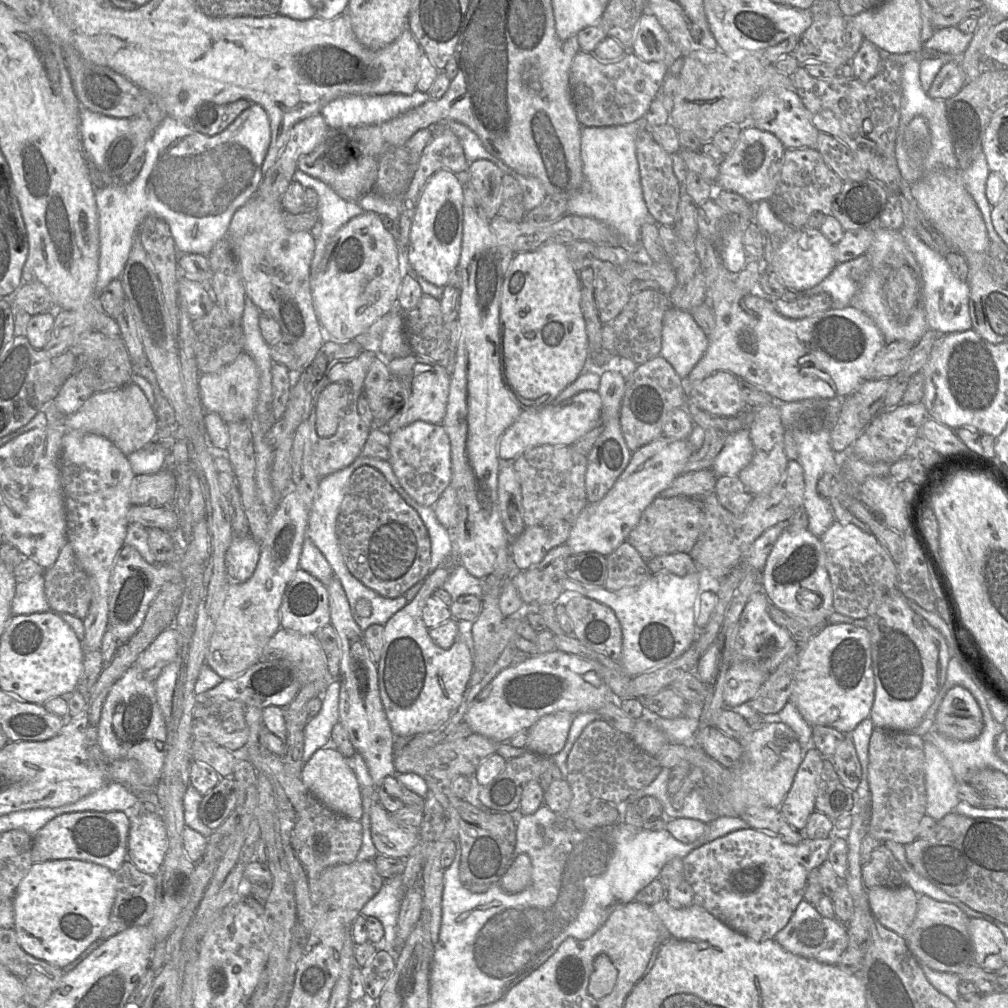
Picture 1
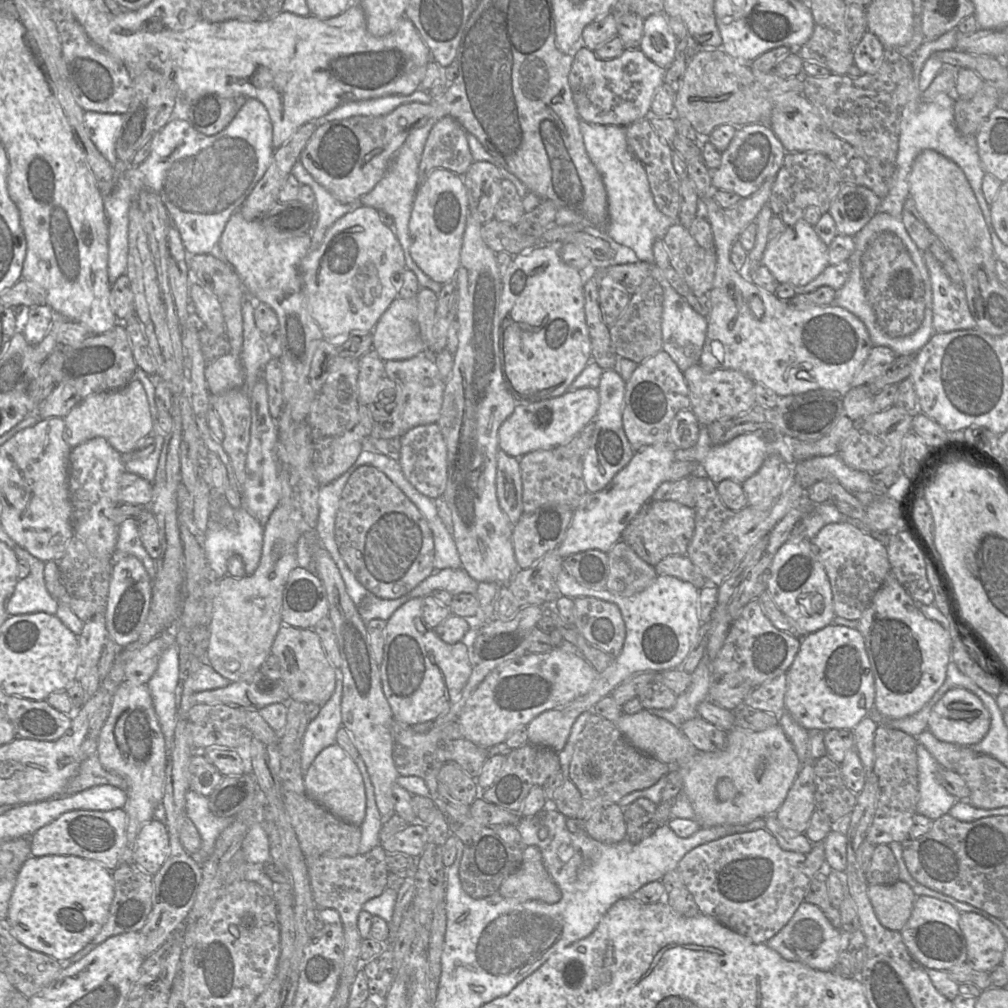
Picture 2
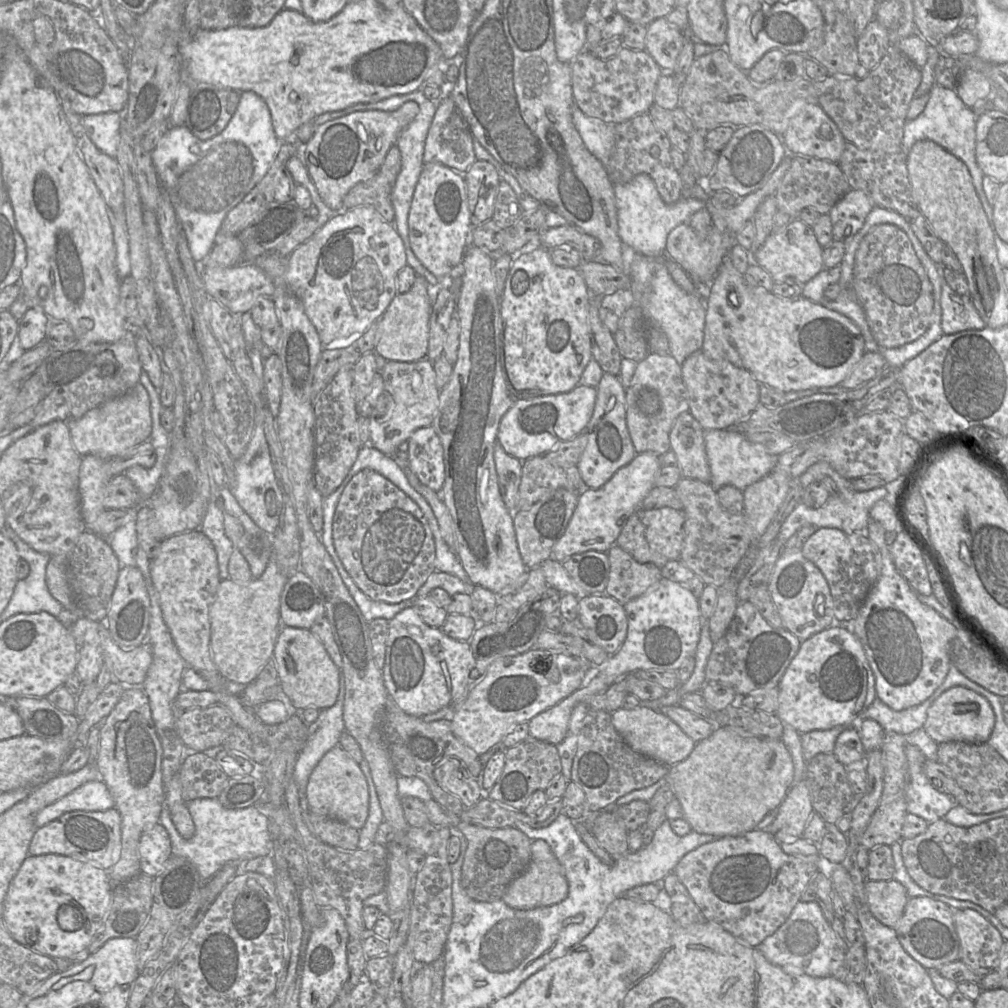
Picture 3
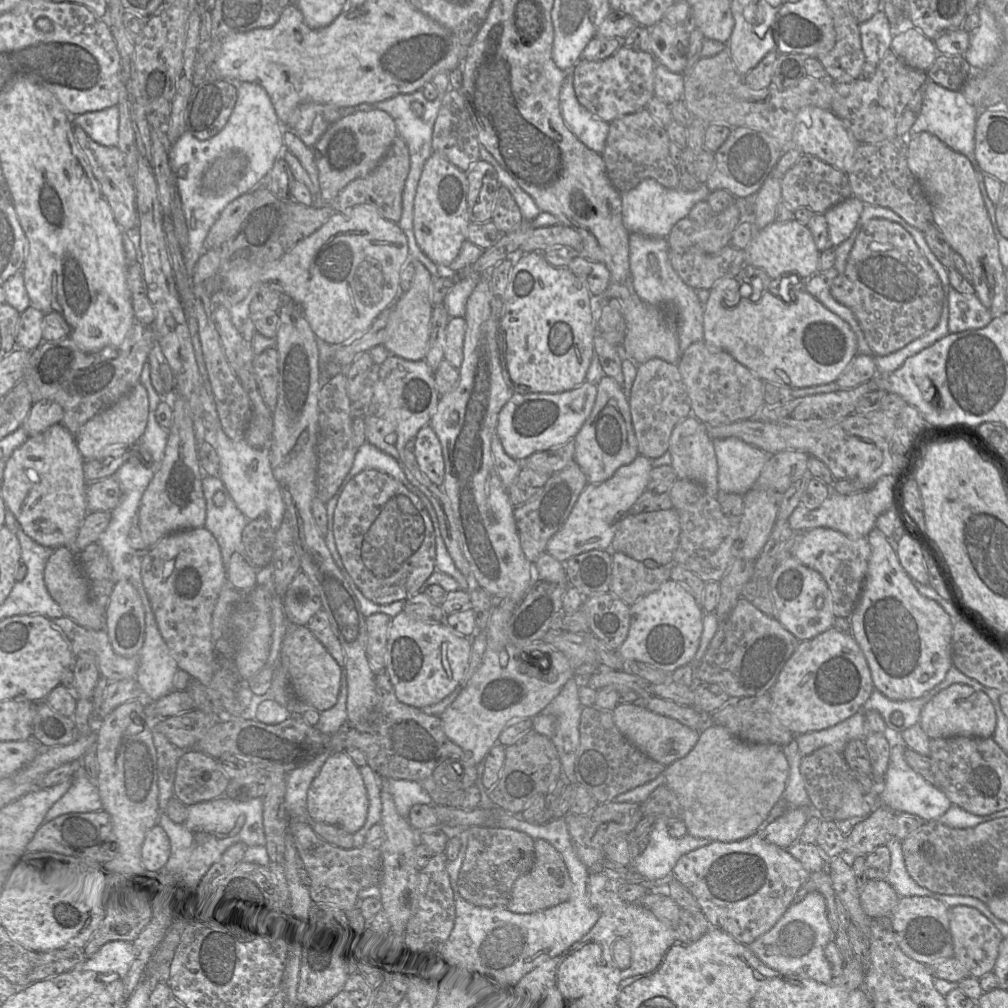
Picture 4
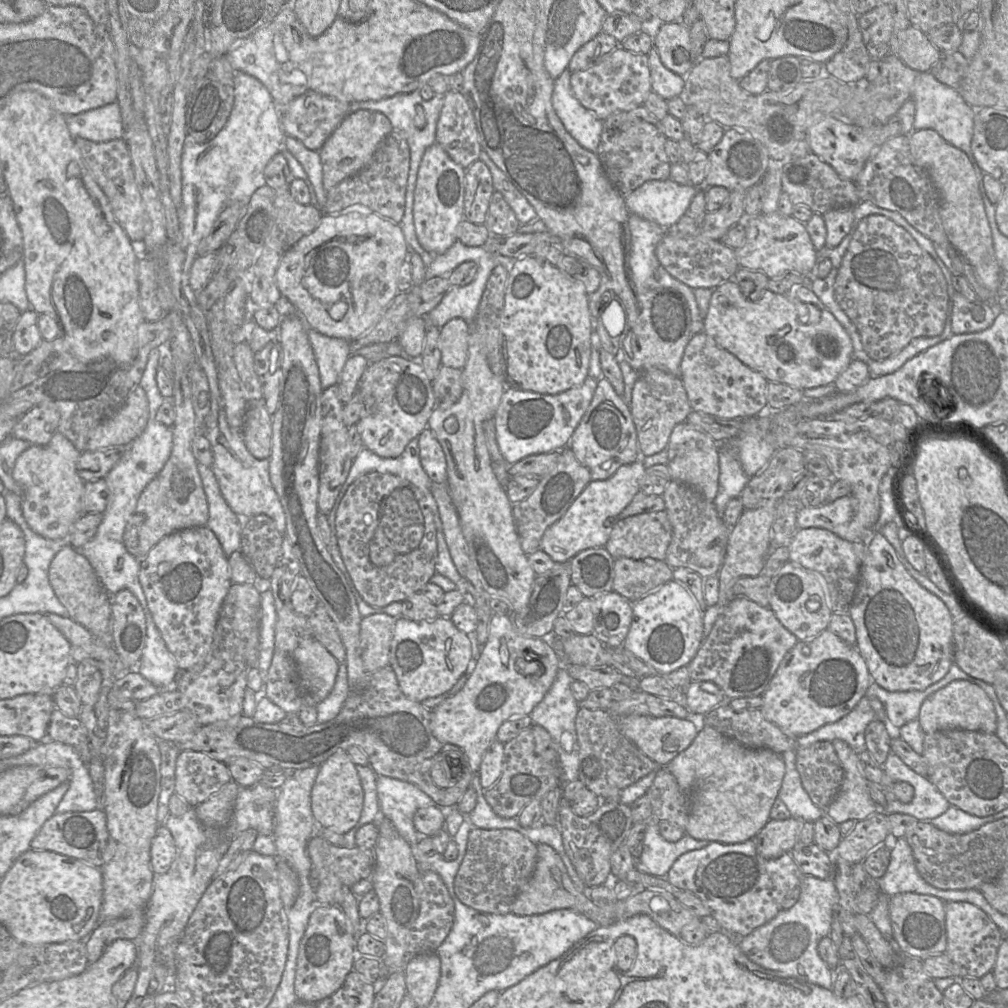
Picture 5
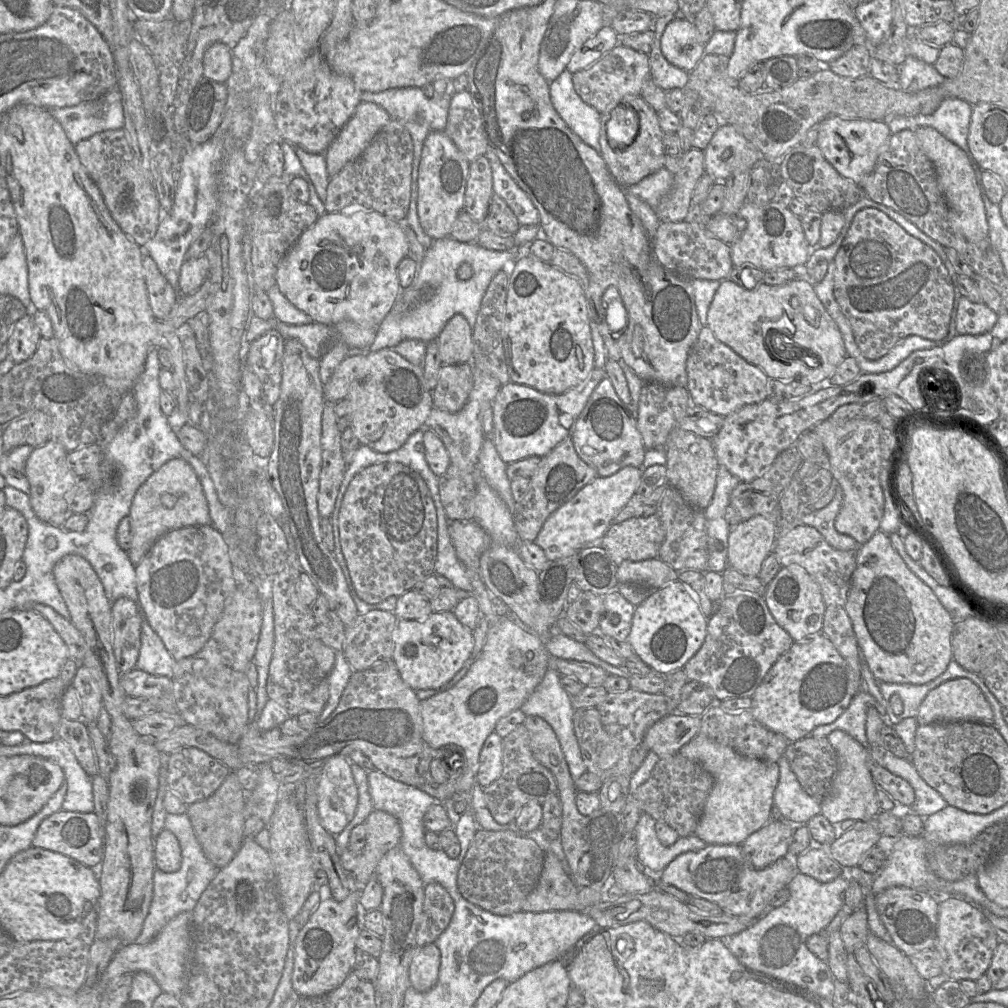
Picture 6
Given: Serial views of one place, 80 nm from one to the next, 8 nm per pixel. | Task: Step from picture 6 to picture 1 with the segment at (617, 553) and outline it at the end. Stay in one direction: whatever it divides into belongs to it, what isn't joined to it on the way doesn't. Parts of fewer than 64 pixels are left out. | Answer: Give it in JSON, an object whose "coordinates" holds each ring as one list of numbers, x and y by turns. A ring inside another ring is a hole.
{"coordinates":[[657,496,642,512,627,541,646,560,677,552,690,553,702,528,703,511,686,496]]}

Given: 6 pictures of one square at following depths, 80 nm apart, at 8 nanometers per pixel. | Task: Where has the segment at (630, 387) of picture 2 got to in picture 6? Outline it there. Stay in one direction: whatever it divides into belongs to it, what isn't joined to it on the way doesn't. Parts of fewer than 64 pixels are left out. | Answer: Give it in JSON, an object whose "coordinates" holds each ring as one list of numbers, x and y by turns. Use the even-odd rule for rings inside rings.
{"coordinates":[[644,381,640,390,636,423,645,449,665,448,670,433,690,405,691,399,687,387]]}

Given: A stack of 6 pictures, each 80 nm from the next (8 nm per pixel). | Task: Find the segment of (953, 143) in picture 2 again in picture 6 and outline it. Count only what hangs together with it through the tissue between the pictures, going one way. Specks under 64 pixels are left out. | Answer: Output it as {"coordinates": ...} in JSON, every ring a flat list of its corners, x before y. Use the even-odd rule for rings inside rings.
{"coordinates":[[908,55,898,68,898,87,908,93,935,87,945,81,934,65,927,64,911,55],[946,98,938,109,930,115,914,115,913,123,918,127,932,127,946,139,959,146,970,158,979,189,984,189,981,181,981,168,971,157,968,147,969,126,972,105,959,98]]}

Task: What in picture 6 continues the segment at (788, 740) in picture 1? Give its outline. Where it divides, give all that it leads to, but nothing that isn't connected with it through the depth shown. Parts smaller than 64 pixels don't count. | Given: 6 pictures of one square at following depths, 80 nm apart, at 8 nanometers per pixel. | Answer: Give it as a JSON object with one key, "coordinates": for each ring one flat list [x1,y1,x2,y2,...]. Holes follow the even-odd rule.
{"coordinates":[[699,733,678,753,700,763,714,778,714,786,694,832,708,845,741,845,748,836,772,819,774,792,780,773,777,762,744,756]]}

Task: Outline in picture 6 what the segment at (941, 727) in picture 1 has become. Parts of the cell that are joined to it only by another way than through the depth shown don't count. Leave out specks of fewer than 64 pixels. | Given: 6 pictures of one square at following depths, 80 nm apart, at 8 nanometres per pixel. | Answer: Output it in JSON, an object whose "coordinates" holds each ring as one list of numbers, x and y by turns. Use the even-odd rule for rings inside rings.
{"coordinates":[[954,678,932,689,920,704,916,716,918,725,933,722,977,722,993,725,992,708,980,688,967,678]]}

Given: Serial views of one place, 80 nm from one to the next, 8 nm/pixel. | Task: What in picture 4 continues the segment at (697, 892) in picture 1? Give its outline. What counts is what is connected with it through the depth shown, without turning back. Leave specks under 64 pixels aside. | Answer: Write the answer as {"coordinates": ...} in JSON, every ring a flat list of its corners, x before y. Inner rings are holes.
{"coordinates":[[757,832,738,841,713,841,709,845,682,855,671,876,696,898,710,928,719,929,740,944,749,945,779,921,810,875,811,872,806,870,787,849,767,842]]}

